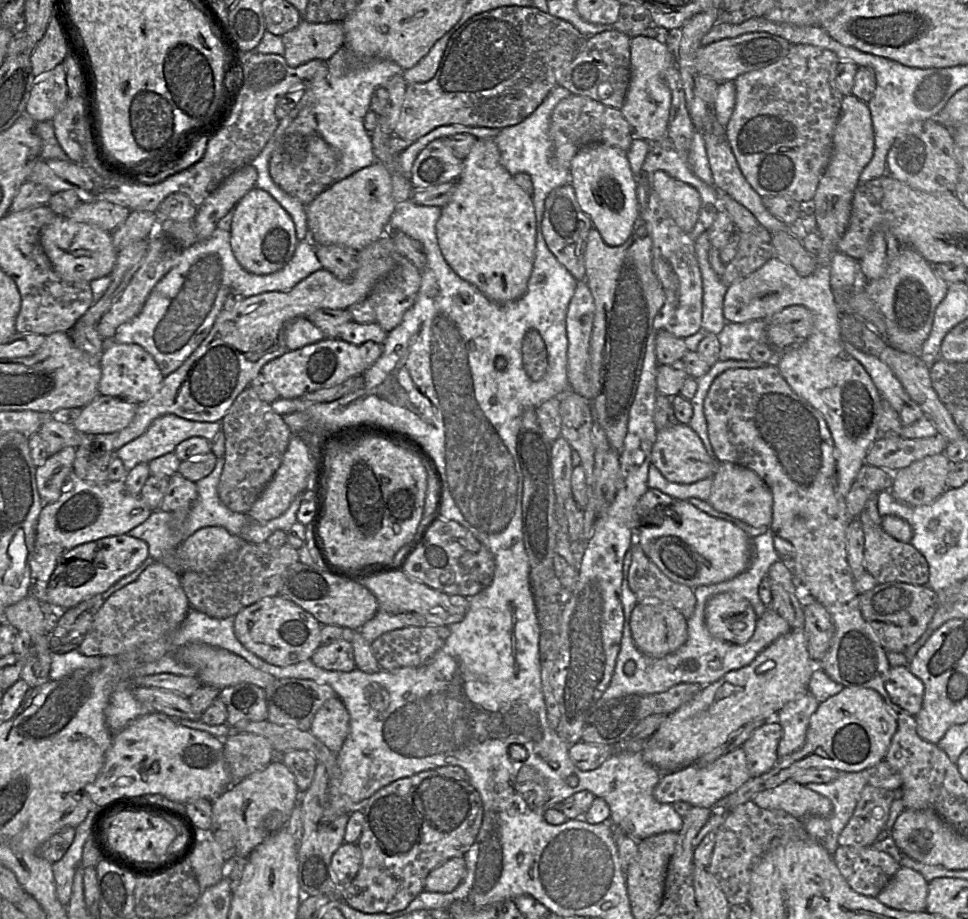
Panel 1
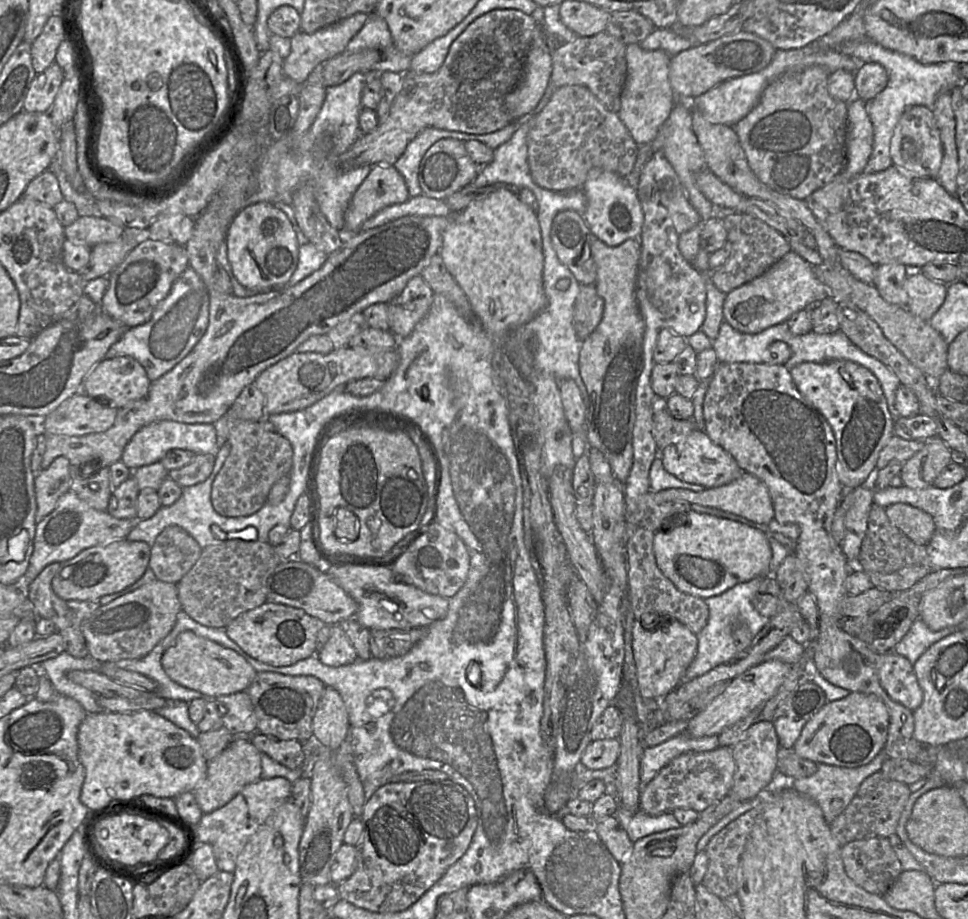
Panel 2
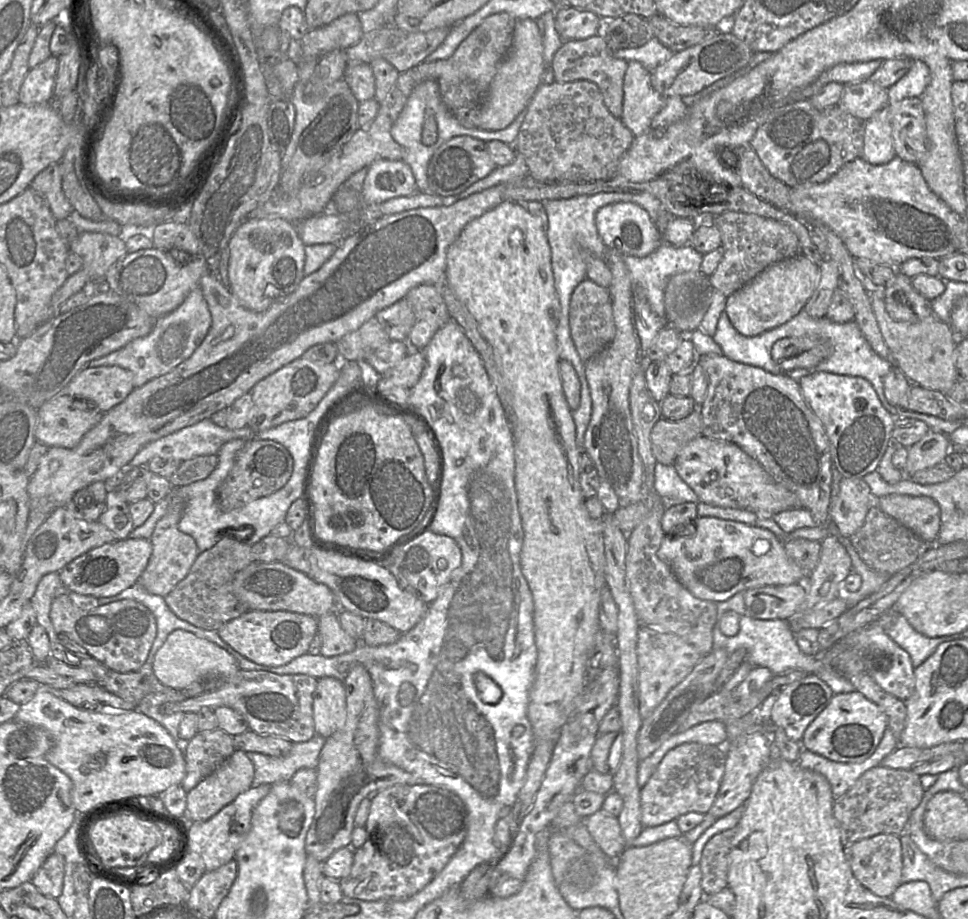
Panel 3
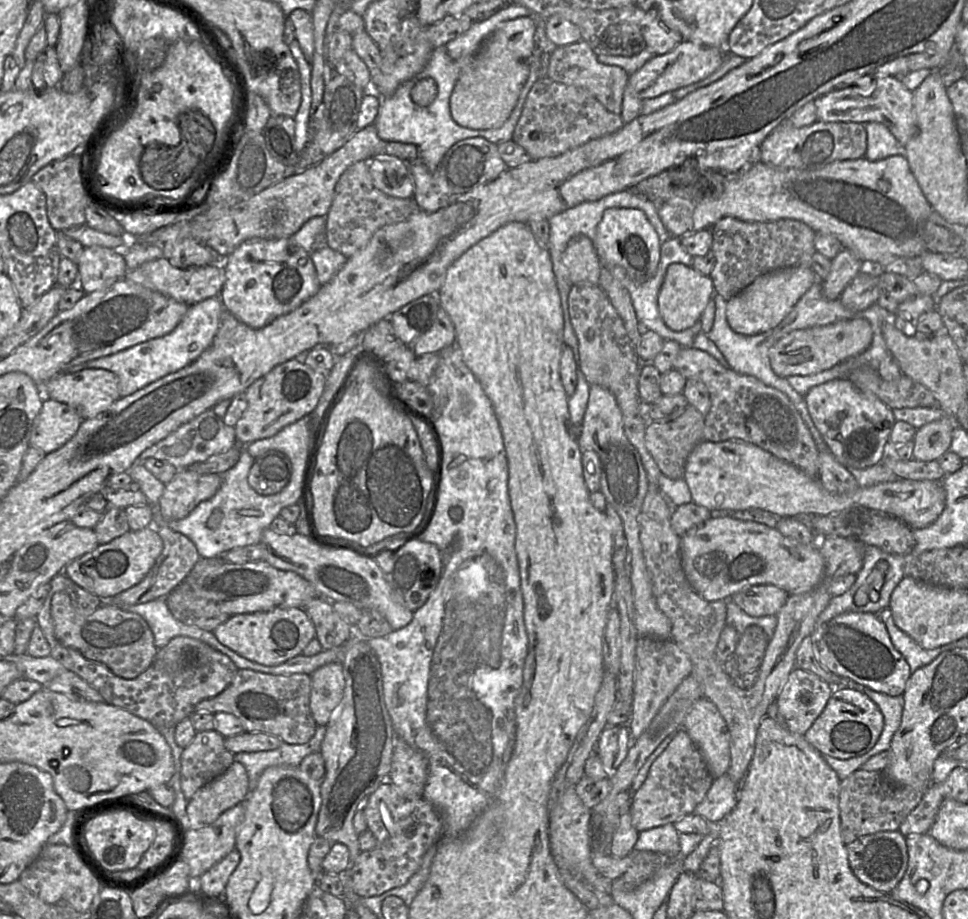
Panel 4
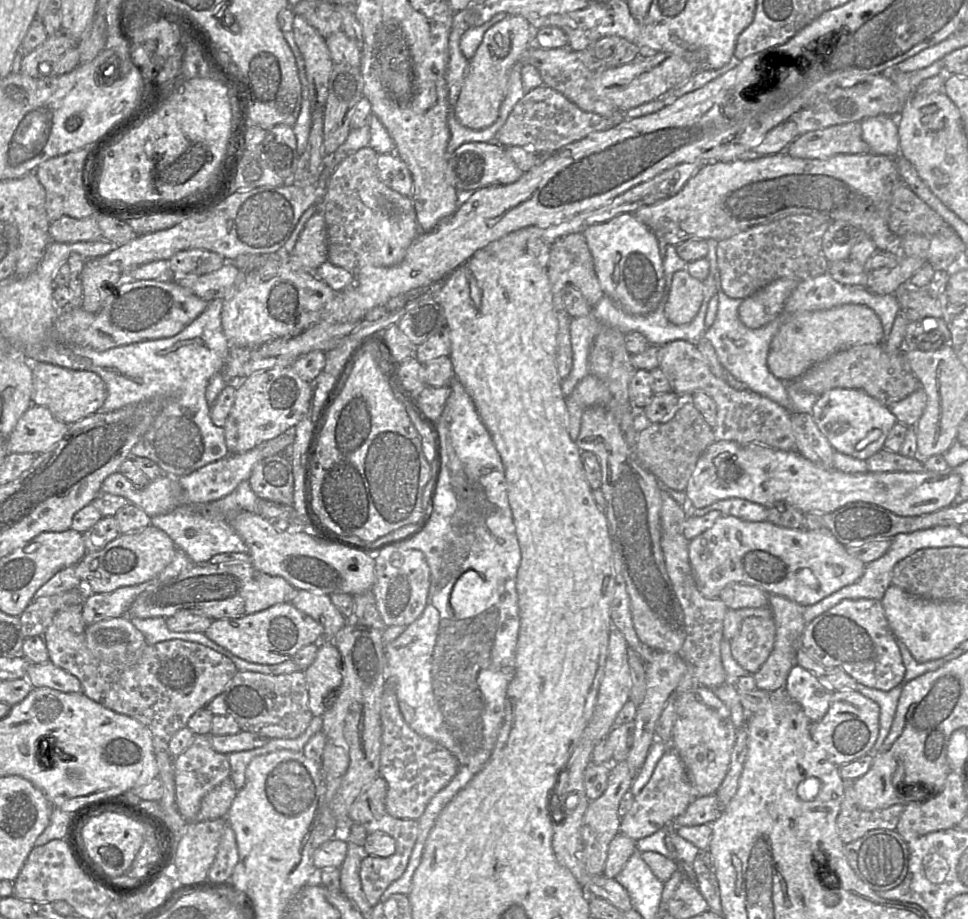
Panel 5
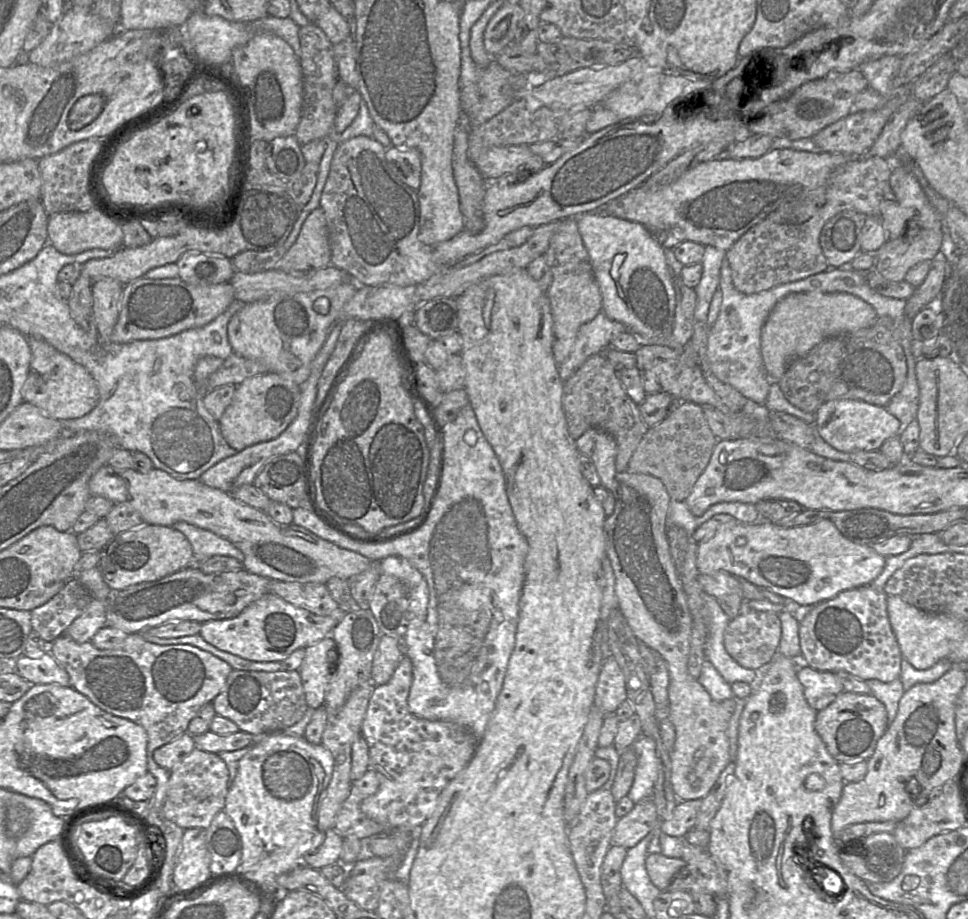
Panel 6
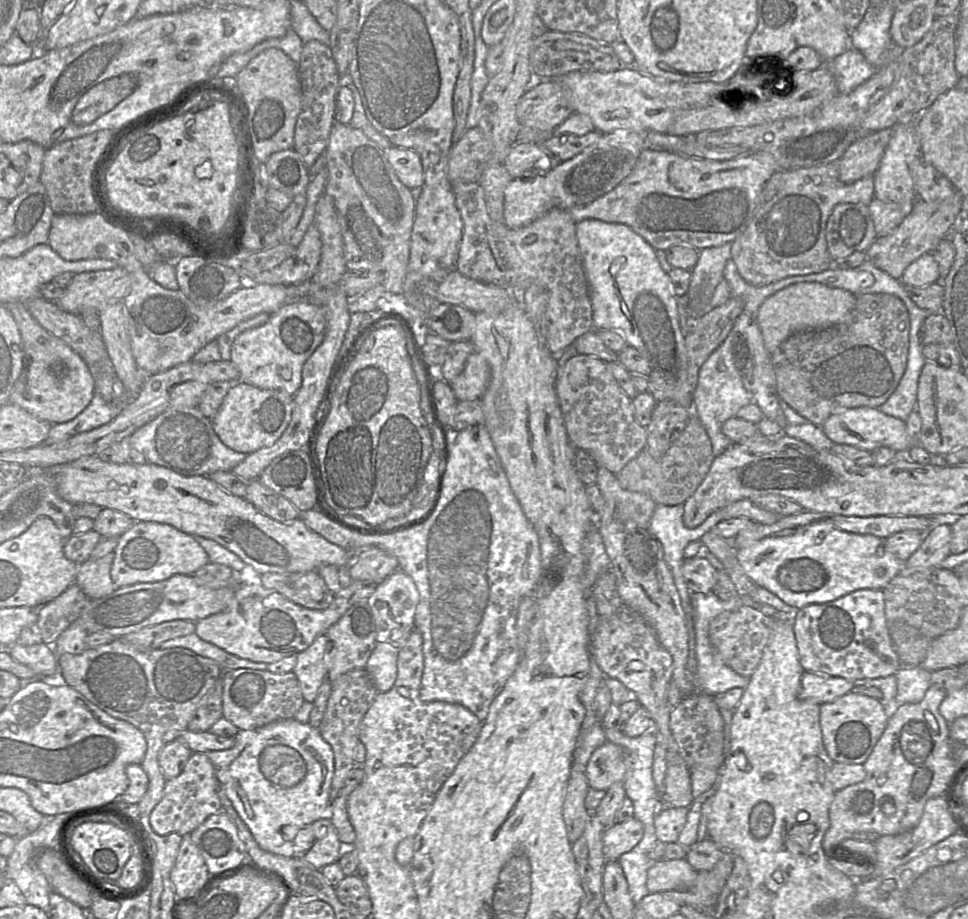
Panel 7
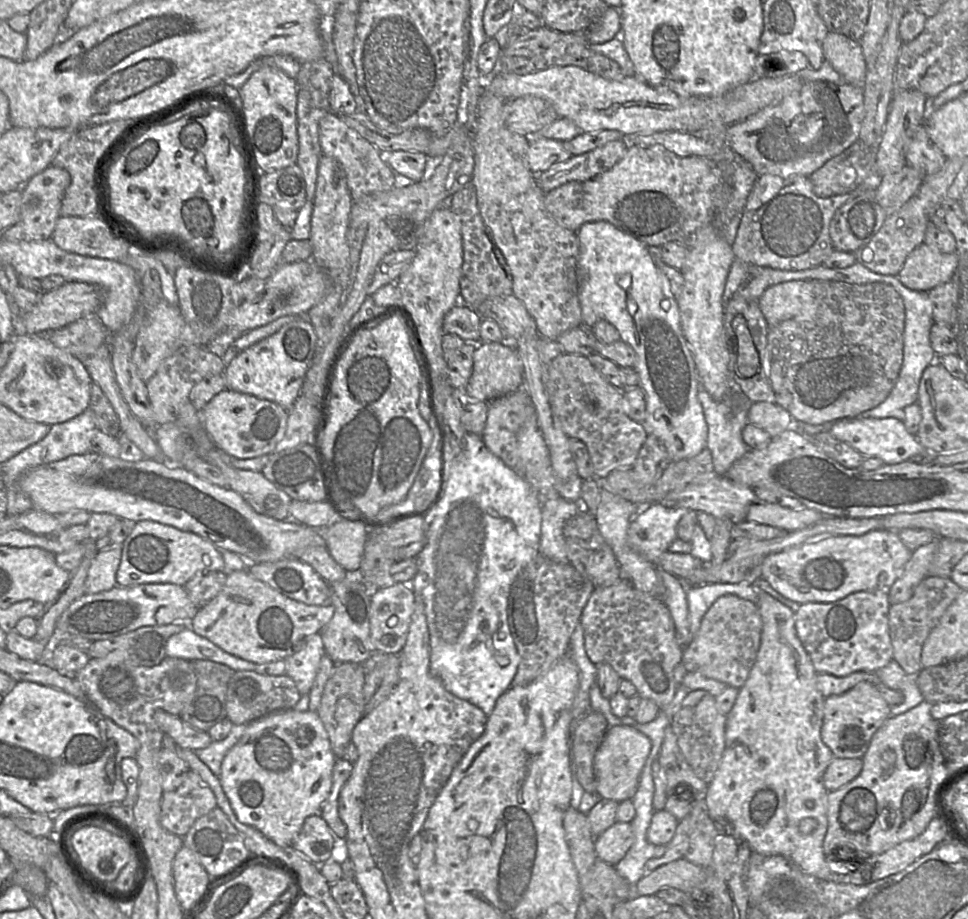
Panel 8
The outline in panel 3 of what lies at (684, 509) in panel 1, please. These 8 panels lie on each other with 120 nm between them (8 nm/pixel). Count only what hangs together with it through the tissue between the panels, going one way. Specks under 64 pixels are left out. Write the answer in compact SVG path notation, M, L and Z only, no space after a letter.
M698 516L689 530L665 534L658 555L693 595L713 602L749 588L797 584L808 578L787 555L783 539L773 532L717 517Z

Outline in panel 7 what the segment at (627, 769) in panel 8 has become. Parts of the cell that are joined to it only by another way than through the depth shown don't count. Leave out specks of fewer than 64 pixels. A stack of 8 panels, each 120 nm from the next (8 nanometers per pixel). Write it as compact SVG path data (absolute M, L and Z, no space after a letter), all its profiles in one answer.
M607 741L591 754L585 767L585 775L590 788L606 791L613 783L623 782L626 769L624 749Z

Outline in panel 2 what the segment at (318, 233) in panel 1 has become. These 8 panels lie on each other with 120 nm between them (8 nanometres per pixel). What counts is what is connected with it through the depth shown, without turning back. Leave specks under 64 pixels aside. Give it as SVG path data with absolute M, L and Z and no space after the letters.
M375 164L365 180L353 194L344 216L344 231L356 233L361 225L381 209L398 203L405 202L410 197L407 185L400 172L390 164Z

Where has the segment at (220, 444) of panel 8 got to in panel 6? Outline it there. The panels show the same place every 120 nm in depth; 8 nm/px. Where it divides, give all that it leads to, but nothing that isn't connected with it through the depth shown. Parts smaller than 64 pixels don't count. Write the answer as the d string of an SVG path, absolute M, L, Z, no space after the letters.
M267 372L247 378L236 386L230 405L218 420L220 431L230 447L238 452L272 440L296 418L300 397L300 386L277 373Z

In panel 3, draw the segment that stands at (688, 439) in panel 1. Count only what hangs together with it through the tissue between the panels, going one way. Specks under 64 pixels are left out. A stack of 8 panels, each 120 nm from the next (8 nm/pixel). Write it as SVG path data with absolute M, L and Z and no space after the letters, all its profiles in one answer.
M700 435L679 452L673 466L700 502L748 510L760 518L772 518L778 512L800 508L795 494L777 483L757 460L731 442Z

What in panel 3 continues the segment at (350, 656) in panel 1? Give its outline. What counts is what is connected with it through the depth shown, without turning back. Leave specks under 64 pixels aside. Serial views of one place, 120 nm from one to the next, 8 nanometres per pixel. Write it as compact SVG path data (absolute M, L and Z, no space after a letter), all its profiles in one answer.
M337 612L318 617L318 634L321 637L321 654L332 657L353 651L358 641L341 627Z

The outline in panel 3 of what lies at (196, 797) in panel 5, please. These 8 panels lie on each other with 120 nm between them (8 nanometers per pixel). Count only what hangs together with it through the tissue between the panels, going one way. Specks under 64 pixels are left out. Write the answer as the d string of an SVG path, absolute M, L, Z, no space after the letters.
M219 728L197 732L188 741L184 751L186 773L180 784L183 790L186 793L191 791L231 756L234 750L233 737Z

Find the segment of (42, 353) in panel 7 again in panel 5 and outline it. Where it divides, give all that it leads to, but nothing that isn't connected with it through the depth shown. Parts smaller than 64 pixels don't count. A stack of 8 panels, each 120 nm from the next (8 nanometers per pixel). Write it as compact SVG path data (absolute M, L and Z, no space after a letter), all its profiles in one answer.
M35 362L32 364L32 374L33 404L46 407L56 419L68 425L95 414L107 397L104 381L92 371L70 370L45 362Z

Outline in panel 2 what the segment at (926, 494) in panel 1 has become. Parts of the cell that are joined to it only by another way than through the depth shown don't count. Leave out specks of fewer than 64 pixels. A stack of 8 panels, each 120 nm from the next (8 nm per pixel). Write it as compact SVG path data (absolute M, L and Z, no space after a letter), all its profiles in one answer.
M936 436L927 440L920 451L903 463L899 476L904 486L924 489L933 486L934 480L950 462L950 448Z

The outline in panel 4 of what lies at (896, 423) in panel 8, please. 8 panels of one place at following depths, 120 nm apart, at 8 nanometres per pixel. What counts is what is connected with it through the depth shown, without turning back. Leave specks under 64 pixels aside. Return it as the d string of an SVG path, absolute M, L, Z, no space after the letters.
M837 378L813 387L804 396L814 425L828 450L847 469L864 469L882 463L890 451L895 417L876 396L857 389L847 378Z

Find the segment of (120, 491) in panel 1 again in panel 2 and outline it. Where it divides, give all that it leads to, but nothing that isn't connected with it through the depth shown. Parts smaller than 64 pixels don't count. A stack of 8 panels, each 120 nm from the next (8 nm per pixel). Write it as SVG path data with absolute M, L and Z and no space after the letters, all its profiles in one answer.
M67 491L59 498L54 510L37 523L33 553L28 568L15 585L26 592L28 586L48 564L62 563L87 548L125 539L139 521L141 520L138 518L115 518L107 510L94 509L73 491Z

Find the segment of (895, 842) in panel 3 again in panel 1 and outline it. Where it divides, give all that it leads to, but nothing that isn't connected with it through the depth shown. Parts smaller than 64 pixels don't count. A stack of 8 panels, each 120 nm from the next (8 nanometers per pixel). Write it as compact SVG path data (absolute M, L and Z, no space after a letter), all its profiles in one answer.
M873 845L866 847L851 847L839 846L833 855L834 861L853 891L867 897L876 898L881 891L887 886L891 879L895 876L901 868L900 864L895 859L885 852L876 850Z

